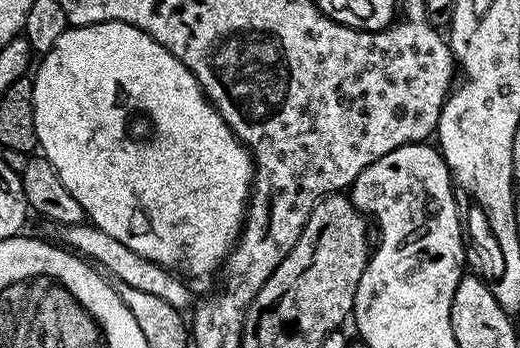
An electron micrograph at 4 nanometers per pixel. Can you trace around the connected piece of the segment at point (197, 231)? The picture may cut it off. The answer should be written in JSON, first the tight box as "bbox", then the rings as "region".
{"bbox":[31,21,256,277],"region":[[[102,21],[96,25],[76,25],[66,29],[61,39],[57,39],[57,43],[53,43],[53,47],[49,47],[49,51],[38,58],[31,86],[33,87],[33,123],[37,127],[38,148],[42,156],[46,157],[56,169],[61,183],[69,189],[69,195],[73,195],[73,199],[81,203],[86,220],[90,224],[125,244],[130,251],[135,251],[137,255],[155,261],[156,264],[171,271],[203,277],[206,273],[220,268],[221,262],[235,248],[235,242],[238,241],[243,228],[255,179],[256,167],[253,154],[235,136],[235,132],[228,127],[225,119],[221,119],[221,115],[203,94],[203,89],[197,83],[195,76],[168,49],[161,47],[157,39],[153,39],[148,33],[129,23]]]}

